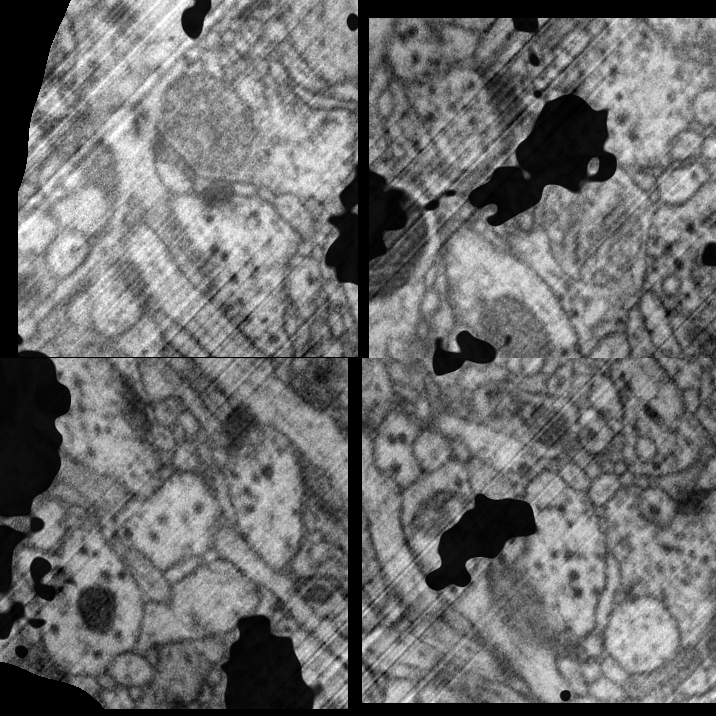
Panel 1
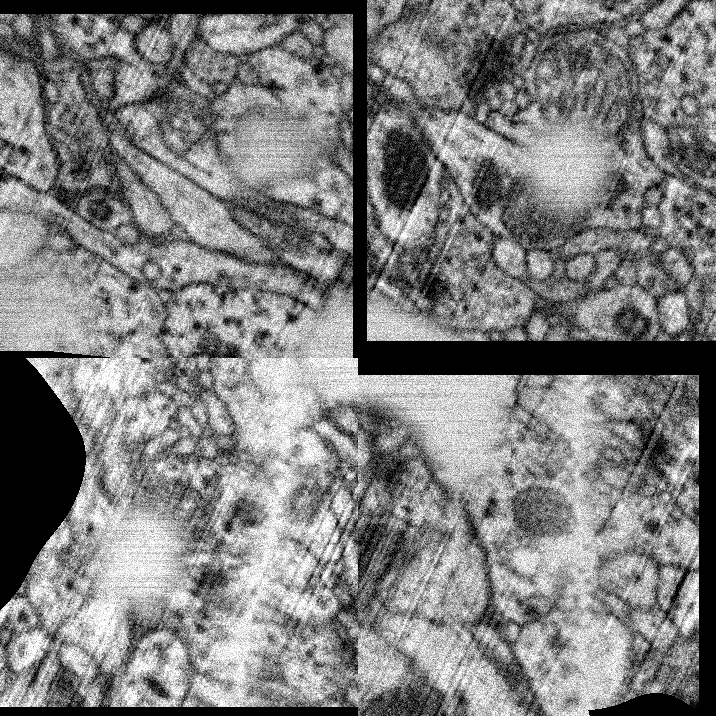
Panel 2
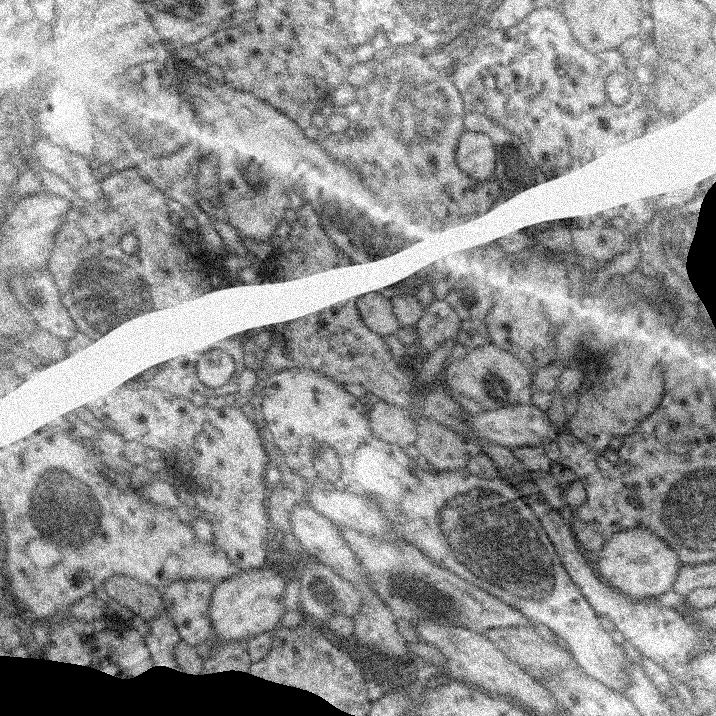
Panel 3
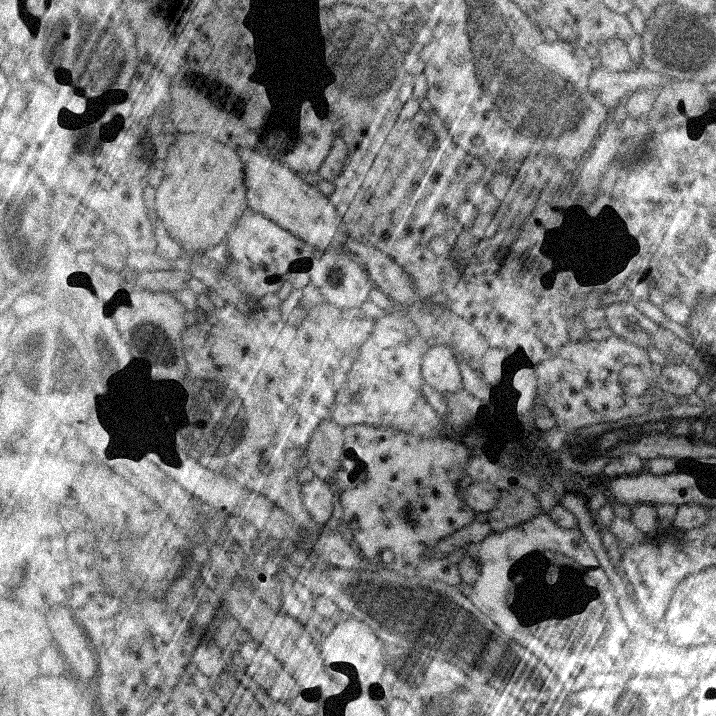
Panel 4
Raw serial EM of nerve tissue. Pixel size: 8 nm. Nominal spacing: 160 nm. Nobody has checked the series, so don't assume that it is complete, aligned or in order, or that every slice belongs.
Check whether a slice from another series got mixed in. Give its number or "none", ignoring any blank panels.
none

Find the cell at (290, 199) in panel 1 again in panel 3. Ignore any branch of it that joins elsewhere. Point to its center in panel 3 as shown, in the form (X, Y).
(117, 299)

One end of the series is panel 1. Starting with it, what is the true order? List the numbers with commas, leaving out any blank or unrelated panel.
1, 2, 3, 4

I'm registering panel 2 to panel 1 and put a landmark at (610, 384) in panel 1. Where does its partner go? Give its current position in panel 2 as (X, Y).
(661, 260)

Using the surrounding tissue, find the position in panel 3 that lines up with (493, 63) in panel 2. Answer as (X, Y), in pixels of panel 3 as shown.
(321, 69)

